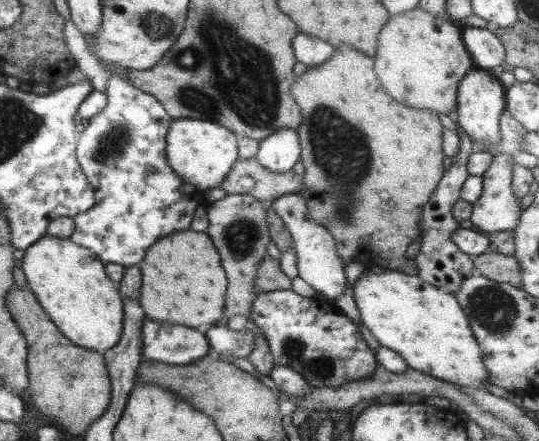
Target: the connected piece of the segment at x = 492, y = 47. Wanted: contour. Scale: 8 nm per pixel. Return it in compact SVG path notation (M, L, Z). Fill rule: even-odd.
M464 26L462 41L474 67L490 70L504 64L504 48L493 29Z

